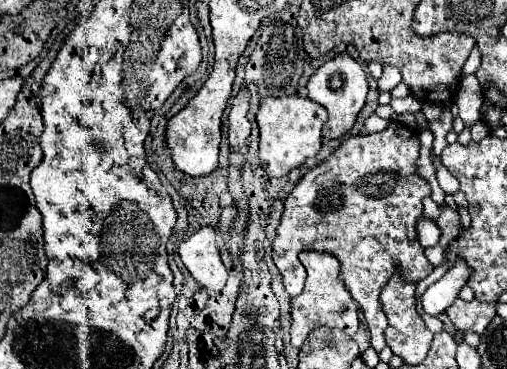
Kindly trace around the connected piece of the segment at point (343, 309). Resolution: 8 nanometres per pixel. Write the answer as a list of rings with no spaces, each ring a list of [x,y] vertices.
[[[303,251],[299,259],[307,269],[307,281],[303,293],[291,299],[291,345],[299,349],[307,339],[309,331],[321,325],[337,327],[345,331],[349,337],[355,337],[359,329],[359,305],[353,301],[345,283],[339,277],[341,269],[339,259],[335,259],[335,255],[331,253],[321,253],[321,251]]]

